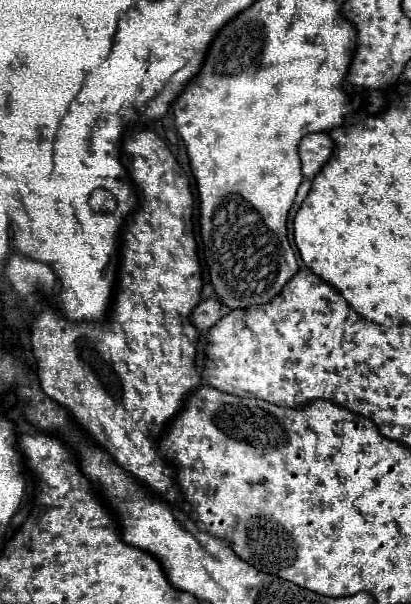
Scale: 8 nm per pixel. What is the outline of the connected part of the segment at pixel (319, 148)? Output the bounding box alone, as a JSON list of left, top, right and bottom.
[299,133,333,179]

